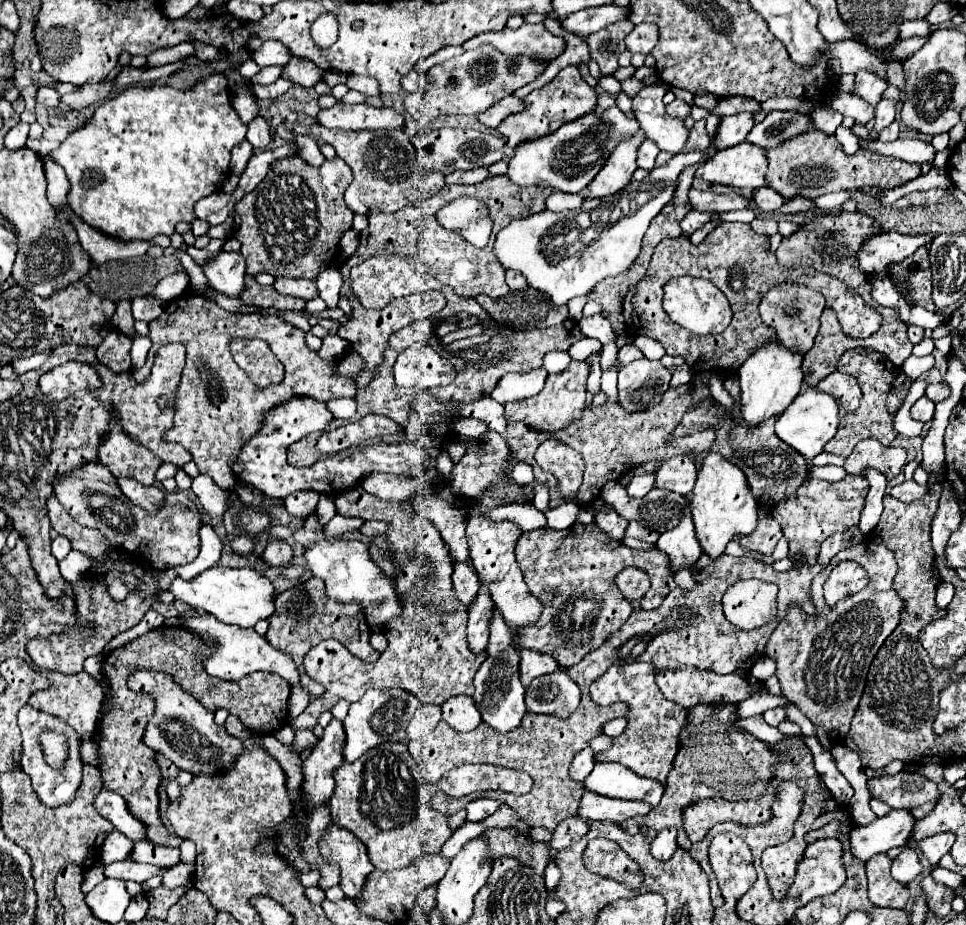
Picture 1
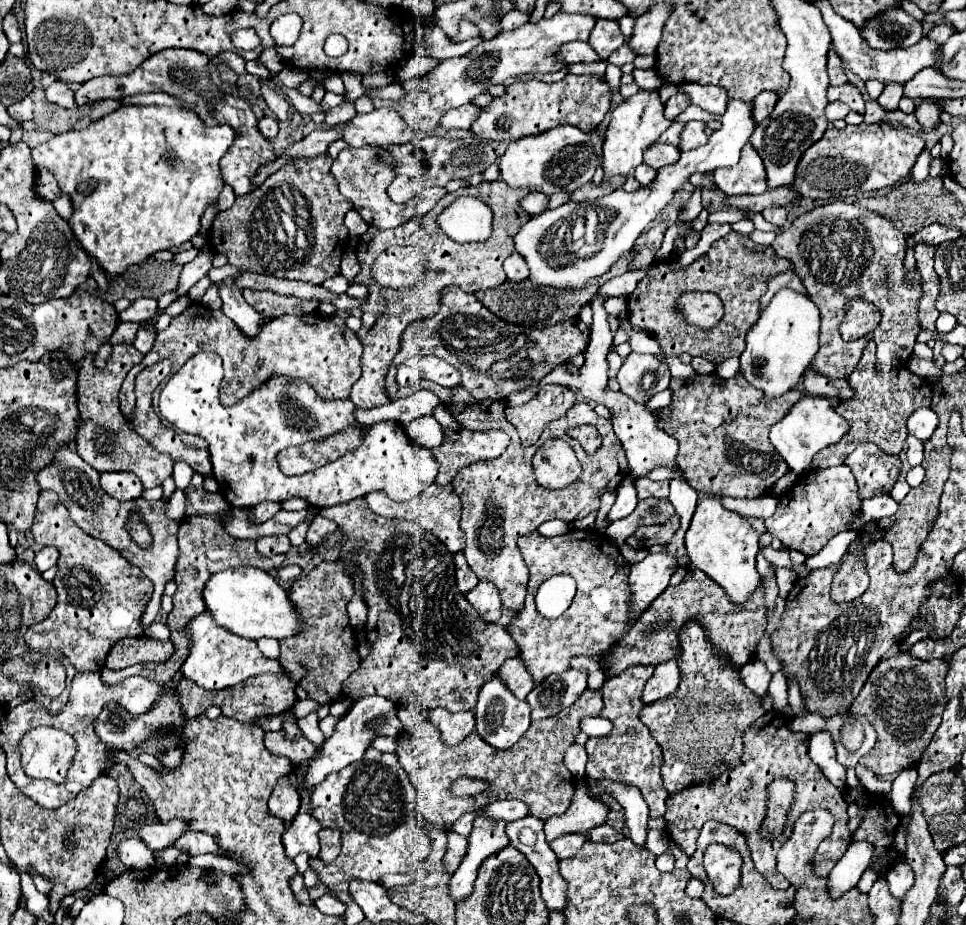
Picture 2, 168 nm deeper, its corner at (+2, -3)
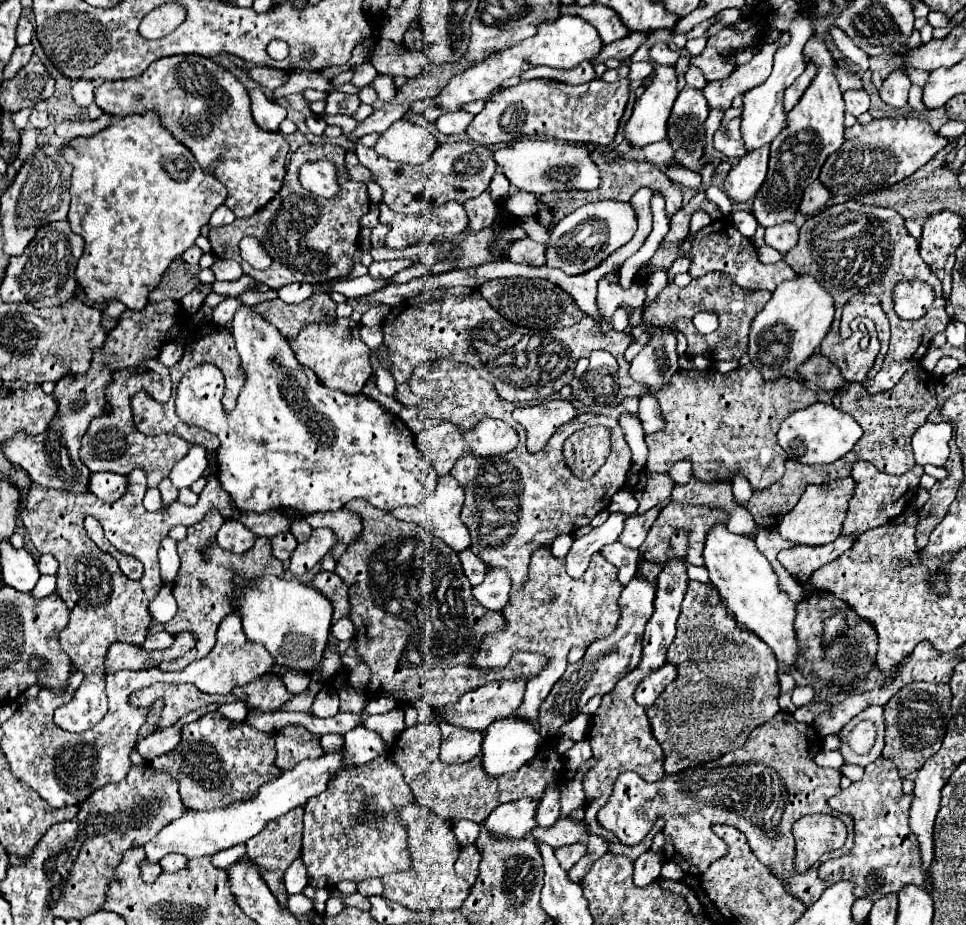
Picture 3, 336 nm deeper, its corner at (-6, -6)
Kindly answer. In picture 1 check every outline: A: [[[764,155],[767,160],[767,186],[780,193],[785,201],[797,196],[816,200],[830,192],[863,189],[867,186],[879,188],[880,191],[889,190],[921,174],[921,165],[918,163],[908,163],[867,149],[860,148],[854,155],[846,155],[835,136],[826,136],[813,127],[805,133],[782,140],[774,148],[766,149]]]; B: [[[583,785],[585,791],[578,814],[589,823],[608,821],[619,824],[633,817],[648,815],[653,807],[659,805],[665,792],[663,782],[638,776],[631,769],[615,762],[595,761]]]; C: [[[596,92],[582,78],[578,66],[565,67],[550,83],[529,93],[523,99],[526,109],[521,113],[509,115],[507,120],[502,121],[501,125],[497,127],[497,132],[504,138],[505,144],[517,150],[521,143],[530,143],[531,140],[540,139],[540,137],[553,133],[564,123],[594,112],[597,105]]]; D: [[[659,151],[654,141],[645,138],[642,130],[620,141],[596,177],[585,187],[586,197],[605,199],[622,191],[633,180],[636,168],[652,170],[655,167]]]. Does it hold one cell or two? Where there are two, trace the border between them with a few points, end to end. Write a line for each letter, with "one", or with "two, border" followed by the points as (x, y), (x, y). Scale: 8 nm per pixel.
A: one
B: two, border (585, 790), (592, 790), (605, 796), (644, 800), (653, 806)
C: one
D: two, border (645, 138), (636, 149), (635, 162), (637, 167)

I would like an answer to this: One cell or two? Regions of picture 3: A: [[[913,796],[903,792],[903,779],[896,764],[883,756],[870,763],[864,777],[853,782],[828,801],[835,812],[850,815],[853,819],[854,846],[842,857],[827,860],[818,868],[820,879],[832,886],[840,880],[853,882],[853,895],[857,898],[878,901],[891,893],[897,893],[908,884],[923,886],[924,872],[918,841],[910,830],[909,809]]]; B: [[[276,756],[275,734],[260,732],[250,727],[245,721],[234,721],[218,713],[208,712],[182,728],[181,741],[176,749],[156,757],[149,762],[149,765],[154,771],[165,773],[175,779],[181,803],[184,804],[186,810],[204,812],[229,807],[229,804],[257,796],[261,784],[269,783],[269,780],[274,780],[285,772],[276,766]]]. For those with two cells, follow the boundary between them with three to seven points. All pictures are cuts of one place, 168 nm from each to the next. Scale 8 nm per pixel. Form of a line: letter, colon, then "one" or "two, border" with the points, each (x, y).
A: one
B: one

